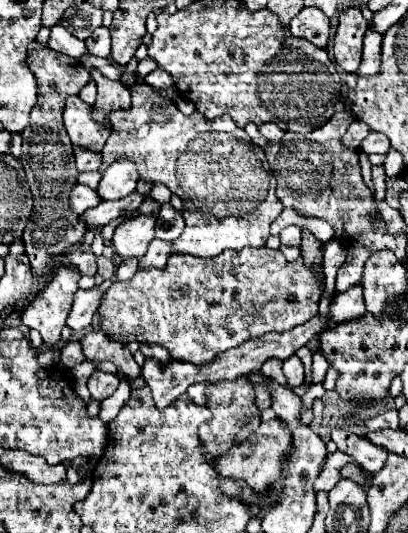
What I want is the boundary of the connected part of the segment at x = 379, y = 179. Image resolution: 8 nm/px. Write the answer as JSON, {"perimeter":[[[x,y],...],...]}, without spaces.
{"perimeter":[[[379,165],[379,167],[373,167],[373,183],[375,183],[375,203],[379,205],[379,201],[385,199],[385,169]]]}

